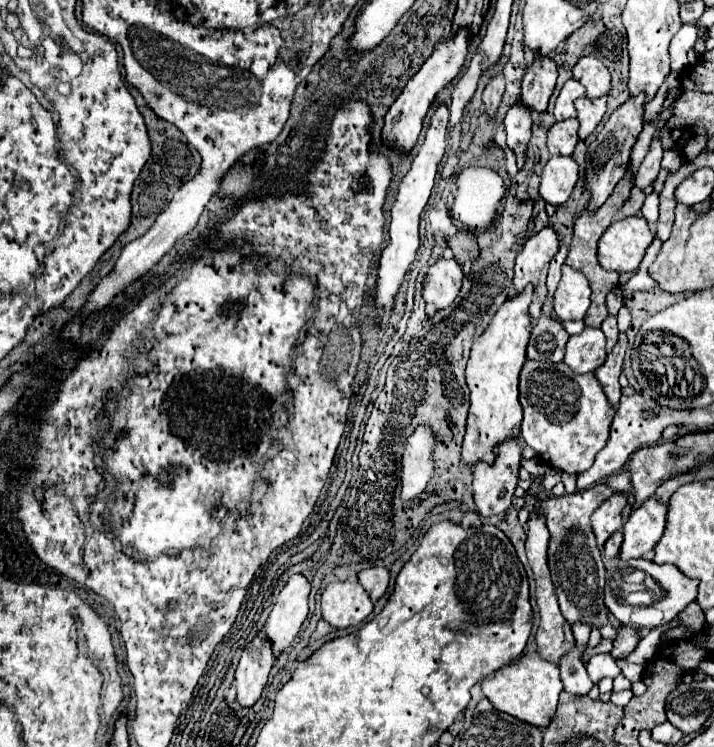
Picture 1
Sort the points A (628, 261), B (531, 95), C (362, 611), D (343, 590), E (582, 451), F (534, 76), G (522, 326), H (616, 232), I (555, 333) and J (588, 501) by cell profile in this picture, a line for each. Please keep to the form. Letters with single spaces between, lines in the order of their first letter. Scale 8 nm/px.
A H
B F
C D
E
G
I
J

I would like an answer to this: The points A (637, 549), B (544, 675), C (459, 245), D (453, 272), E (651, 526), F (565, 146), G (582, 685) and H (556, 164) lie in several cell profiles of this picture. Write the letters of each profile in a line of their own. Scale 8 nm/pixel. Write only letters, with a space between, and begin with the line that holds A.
A E
B
C
D
F
G
H

